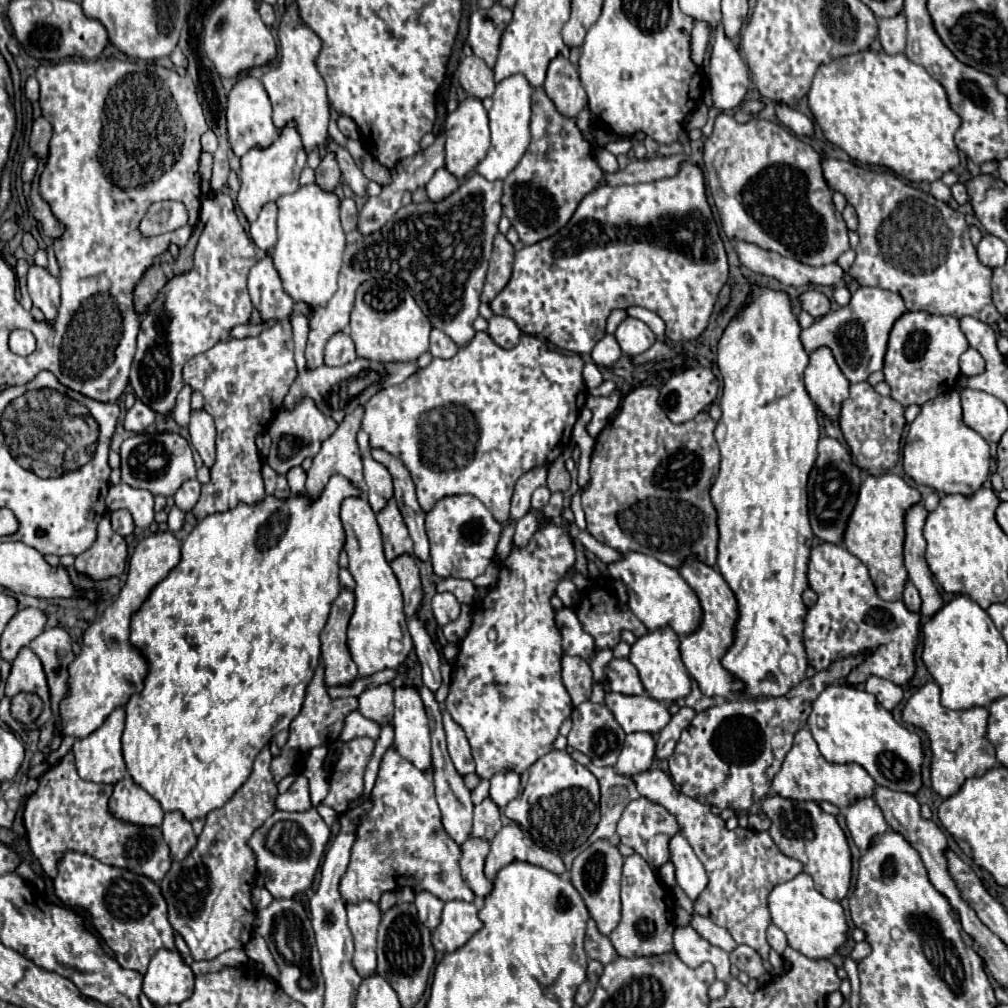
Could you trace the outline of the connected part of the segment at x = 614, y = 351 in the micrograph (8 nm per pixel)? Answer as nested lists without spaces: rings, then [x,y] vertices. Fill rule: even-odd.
[[[605,335],[595,347],[593,347],[593,353],[591,353],[593,361],[597,365],[603,365],[603,367],[611,367],[619,357],[621,357],[621,347],[617,343],[617,339],[613,335]]]

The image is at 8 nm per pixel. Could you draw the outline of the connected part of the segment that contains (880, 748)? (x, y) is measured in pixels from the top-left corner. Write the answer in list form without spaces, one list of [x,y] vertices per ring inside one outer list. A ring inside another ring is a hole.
[[[831,683],[811,701],[807,727],[819,745],[821,755],[831,763],[859,763],[877,785],[893,791],[917,793],[921,787],[921,739],[899,725],[879,701],[855,685]]]

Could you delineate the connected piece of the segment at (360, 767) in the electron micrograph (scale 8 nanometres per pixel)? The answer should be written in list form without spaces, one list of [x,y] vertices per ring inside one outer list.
[[[357,737],[343,743],[341,755],[329,775],[331,789],[323,801],[325,805],[341,813],[347,811],[349,805],[363,795],[363,773],[373,753],[373,747],[375,741],[369,737]]]

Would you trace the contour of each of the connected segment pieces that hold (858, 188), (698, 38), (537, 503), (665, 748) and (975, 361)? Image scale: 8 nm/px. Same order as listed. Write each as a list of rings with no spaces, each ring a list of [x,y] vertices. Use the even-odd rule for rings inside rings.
[[[823,159],[827,183],[843,193],[847,201],[857,209],[859,217],[859,247],[855,249],[855,263],[849,267],[847,275],[857,279],[861,287],[881,287],[897,291],[909,311],[927,311],[937,315],[953,317],[975,317],[989,325],[1001,319],[999,311],[991,301],[991,269],[985,267],[975,253],[975,247],[969,239],[969,225],[963,219],[963,213],[955,211],[947,203],[935,199],[931,193],[925,193],[917,187],[905,185],[899,177],[891,173],[877,173],[871,169],[857,167],[847,161]]]
[[[697,21],[691,31],[691,57],[697,65],[703,63],[709,39],[711,39],[711,25],[707,21]]]
[[[539,487],[539,489],[533,493],[533,497],[531,497],[531,507],[533,507],[535,511],[541,511],[541,509],[549,503],[549,497],[551,497],[551,491],[549,491],[547,487]]]
[[[681,707],[677,715],[671,717],[671,721],[661,729],[659,733],[659,739],[657,739],[657,749],[655,749],[655,759],[663,761],[663,759],[669,759],[677,741],[679,741],[679,735],[685,727],[689,727],[689,723],[693,721],[695,717],[695,711],[689,709],[689,707]]]
[[[969,347],[961,355],[961,373],[965,377],[975,377],[975,375],[981,375],[983,371],[985,371],[985,359],[975,349]]]

